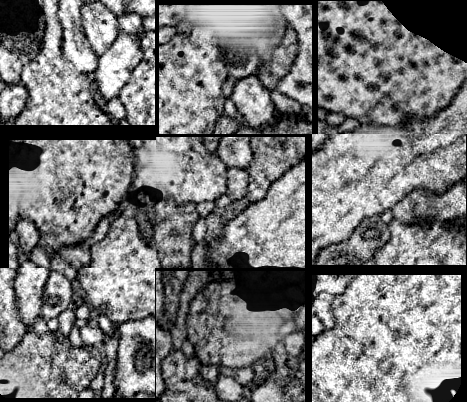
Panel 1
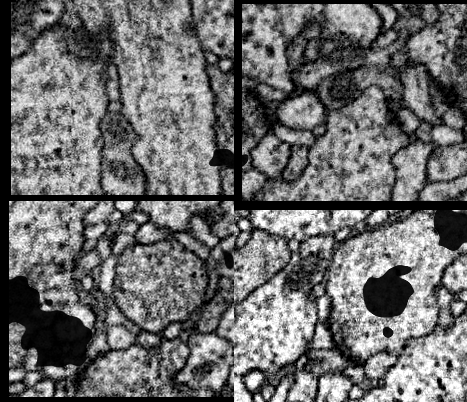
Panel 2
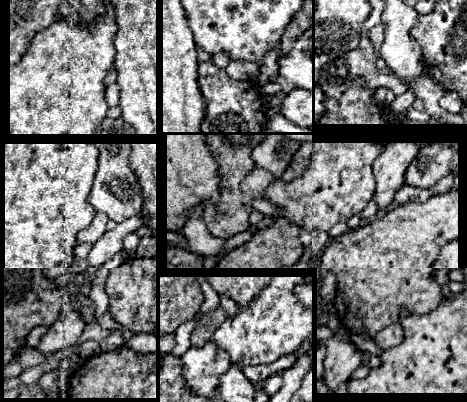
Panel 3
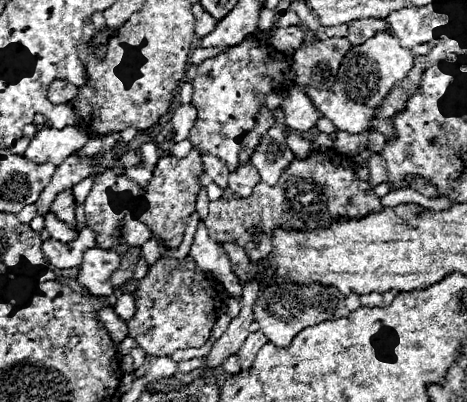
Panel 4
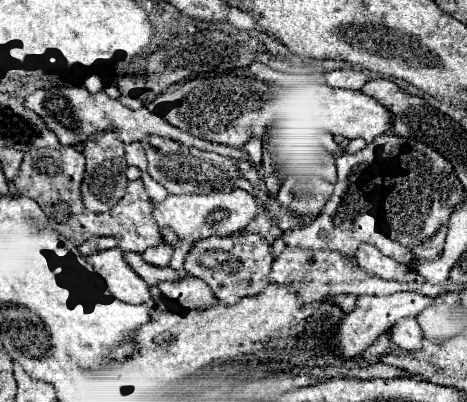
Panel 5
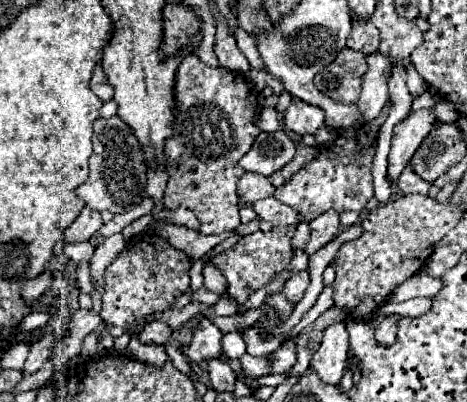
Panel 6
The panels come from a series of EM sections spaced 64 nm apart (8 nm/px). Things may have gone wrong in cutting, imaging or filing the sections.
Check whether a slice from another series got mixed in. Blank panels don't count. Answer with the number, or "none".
5

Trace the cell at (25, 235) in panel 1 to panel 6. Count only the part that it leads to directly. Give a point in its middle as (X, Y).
(385, 333)

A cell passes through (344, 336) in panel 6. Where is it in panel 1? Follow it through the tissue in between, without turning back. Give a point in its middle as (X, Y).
(32, 277)

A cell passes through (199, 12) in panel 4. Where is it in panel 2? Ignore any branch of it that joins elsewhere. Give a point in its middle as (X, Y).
(434, 193)

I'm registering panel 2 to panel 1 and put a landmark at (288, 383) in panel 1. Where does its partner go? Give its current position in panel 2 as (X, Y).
(78, 291)

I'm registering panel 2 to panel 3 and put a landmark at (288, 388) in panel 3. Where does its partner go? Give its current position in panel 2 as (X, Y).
(284, 389)

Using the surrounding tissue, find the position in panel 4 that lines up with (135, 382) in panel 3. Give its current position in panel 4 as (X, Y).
(81, 347)

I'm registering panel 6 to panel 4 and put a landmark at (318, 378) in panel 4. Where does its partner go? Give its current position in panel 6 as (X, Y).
(40, 166)

